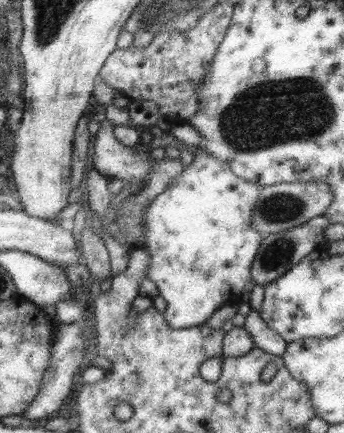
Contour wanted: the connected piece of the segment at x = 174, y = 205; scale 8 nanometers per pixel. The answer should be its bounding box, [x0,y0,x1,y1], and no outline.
[139,147,263,329]

